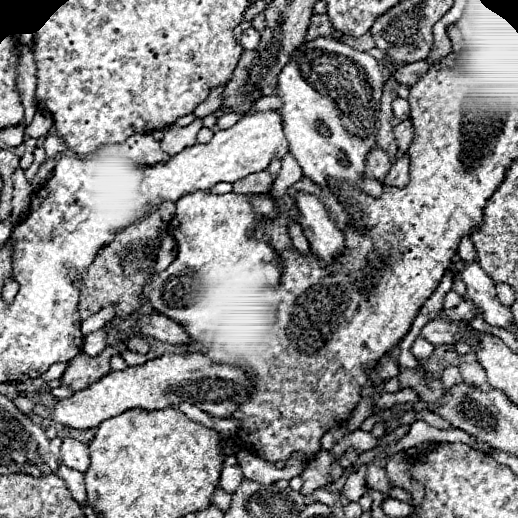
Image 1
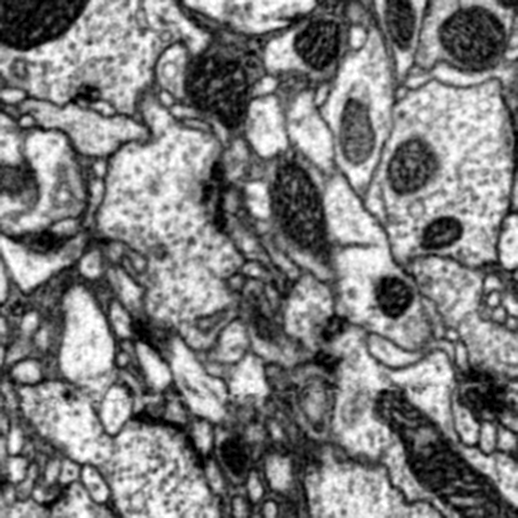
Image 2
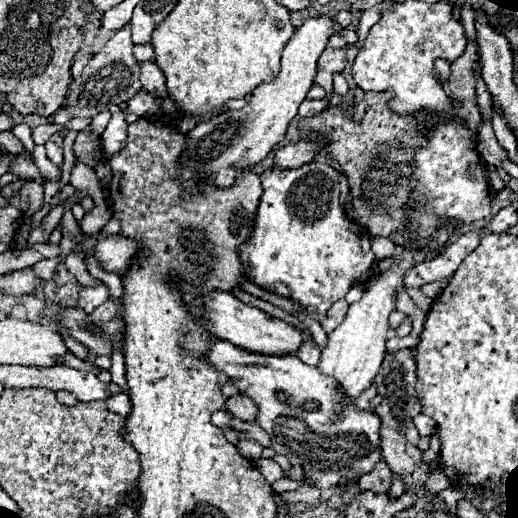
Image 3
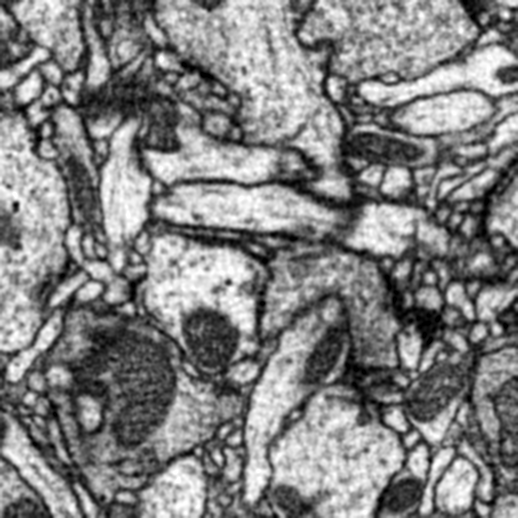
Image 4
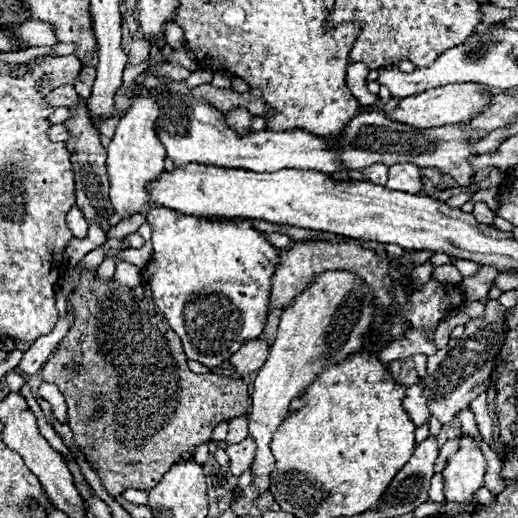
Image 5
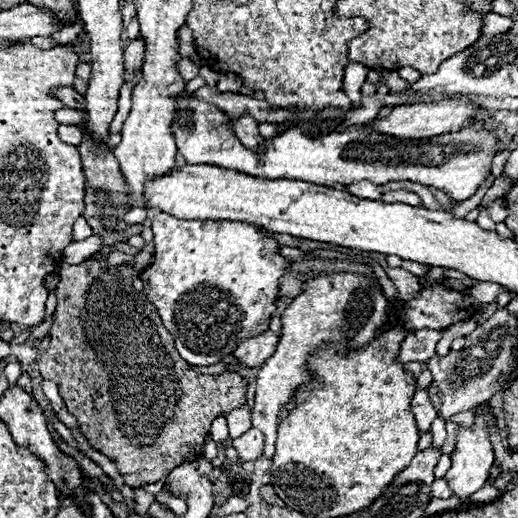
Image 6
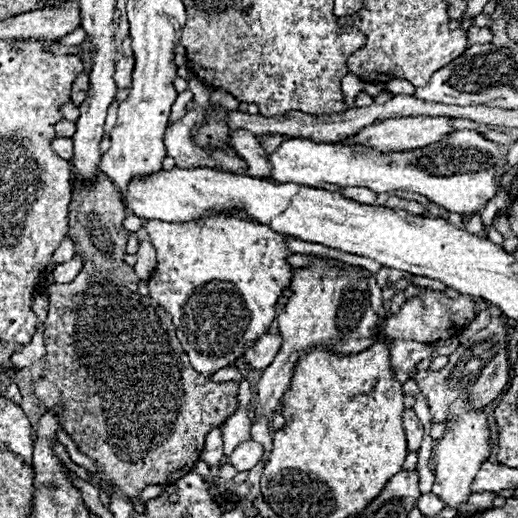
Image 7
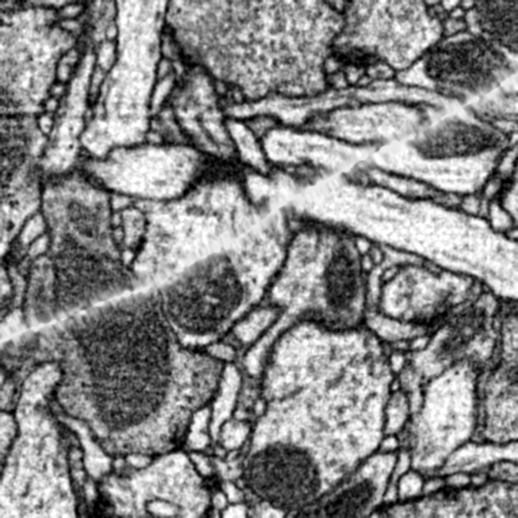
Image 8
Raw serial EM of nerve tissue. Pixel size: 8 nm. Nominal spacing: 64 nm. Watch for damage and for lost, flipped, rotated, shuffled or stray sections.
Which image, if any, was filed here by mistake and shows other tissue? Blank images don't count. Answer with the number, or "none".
2

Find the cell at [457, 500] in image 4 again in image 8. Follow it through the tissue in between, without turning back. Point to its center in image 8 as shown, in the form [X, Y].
[448, 420]

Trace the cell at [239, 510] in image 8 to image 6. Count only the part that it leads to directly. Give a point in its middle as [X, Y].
[261, 513]

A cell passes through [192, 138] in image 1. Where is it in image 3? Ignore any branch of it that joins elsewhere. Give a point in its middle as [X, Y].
[424, 301]

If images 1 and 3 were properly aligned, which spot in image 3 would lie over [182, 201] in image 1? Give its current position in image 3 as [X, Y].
[373, 258]

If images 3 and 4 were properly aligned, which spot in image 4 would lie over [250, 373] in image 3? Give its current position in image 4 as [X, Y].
[210, 160]

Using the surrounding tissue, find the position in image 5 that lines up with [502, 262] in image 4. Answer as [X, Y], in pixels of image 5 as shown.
[516, 246]

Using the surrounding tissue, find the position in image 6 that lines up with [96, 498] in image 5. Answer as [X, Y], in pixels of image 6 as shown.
[109, 500]

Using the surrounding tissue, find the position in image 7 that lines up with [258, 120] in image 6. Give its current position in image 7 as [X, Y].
[253, 129]

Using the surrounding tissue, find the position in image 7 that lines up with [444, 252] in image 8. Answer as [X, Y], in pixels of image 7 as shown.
[456, 274]

